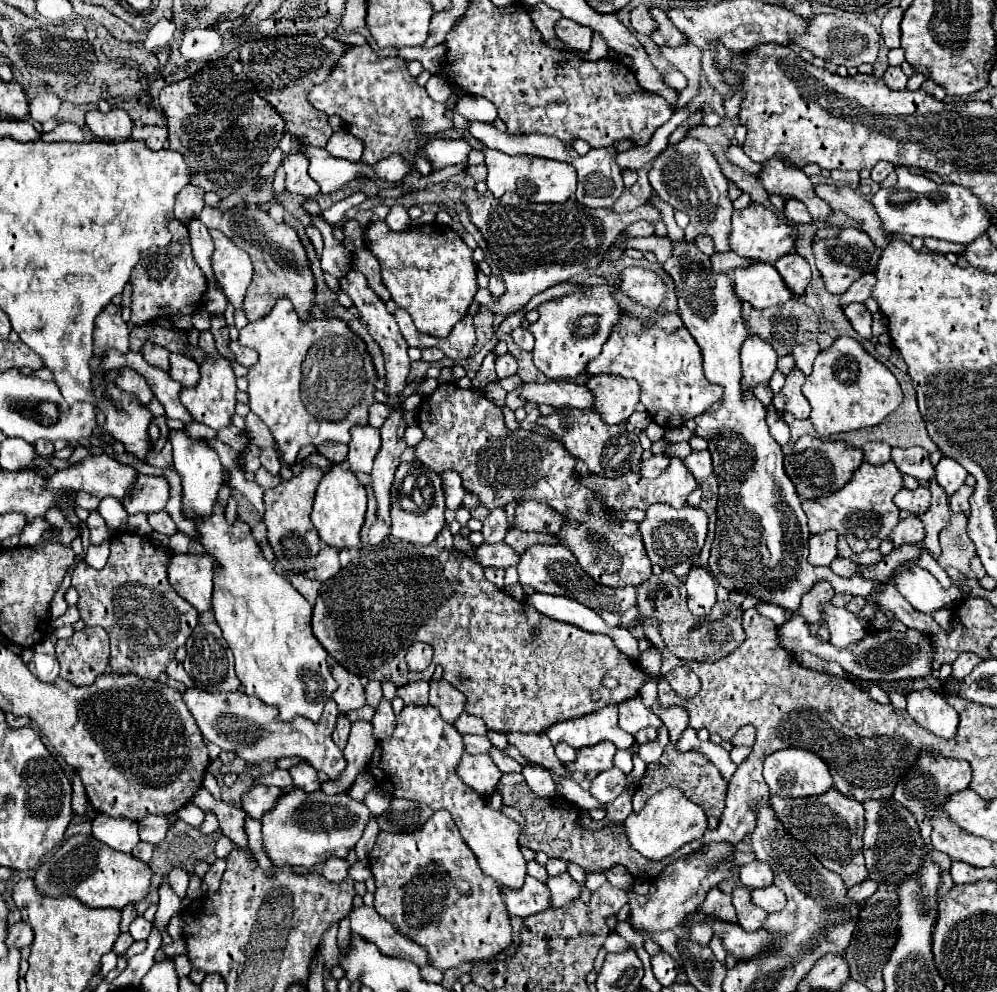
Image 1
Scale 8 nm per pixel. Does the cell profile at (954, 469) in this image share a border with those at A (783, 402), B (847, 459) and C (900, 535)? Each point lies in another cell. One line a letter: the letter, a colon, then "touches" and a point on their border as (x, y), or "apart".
A: apart
B: apart
C: apart

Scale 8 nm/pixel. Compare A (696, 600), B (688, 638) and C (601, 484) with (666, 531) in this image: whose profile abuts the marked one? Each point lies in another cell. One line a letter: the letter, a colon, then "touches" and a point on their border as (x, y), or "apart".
A: touches (689, 571)
B: touches (673, 574)
C: touches (667, 504)

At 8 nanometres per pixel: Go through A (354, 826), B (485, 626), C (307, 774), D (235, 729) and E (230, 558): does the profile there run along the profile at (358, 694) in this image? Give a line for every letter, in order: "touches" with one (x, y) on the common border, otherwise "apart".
A: apart
B: touches (351, 671)
C: apart
D: touches (336, 705)
E: touches (335, 682)

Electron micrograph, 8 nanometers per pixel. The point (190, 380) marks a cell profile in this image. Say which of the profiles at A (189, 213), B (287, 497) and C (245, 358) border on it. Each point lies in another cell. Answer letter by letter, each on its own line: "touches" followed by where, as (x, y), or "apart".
A: apart
B: apart
C: apart

